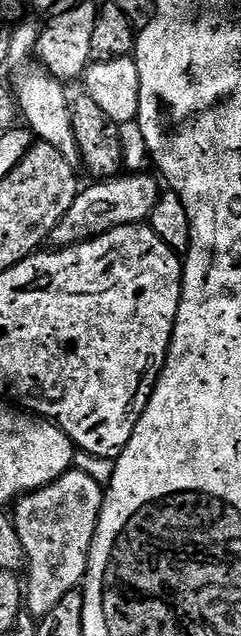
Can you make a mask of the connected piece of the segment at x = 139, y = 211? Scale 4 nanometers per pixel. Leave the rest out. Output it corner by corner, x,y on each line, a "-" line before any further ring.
120,173
115,178
93,182
93,187
88,187
85,191
83,188
77,194
74,205
66,209
66,217
62,217
58,225
54,225
50,236
51,246
56,249
72,247
75,243
82,243
115,227
151,220
150,217
154,215
162,198
162,192
160,192
161,184
159,182
156,184
146,174

